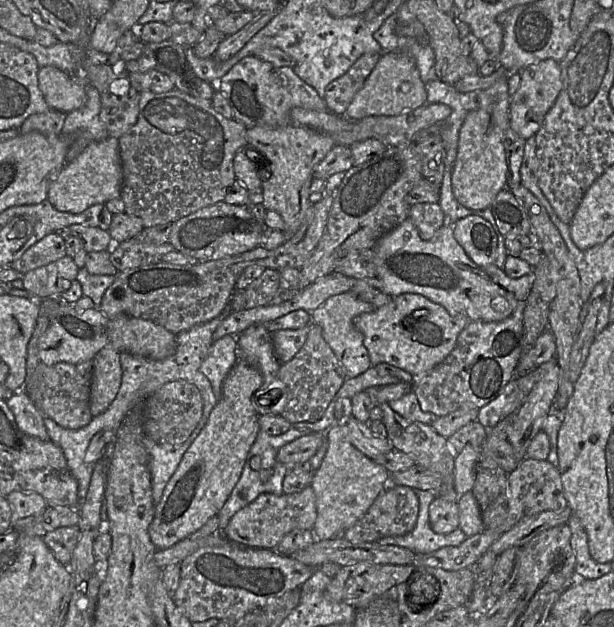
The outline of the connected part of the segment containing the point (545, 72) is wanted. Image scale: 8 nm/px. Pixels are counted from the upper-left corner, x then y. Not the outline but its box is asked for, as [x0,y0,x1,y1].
[509,59,562,140]

